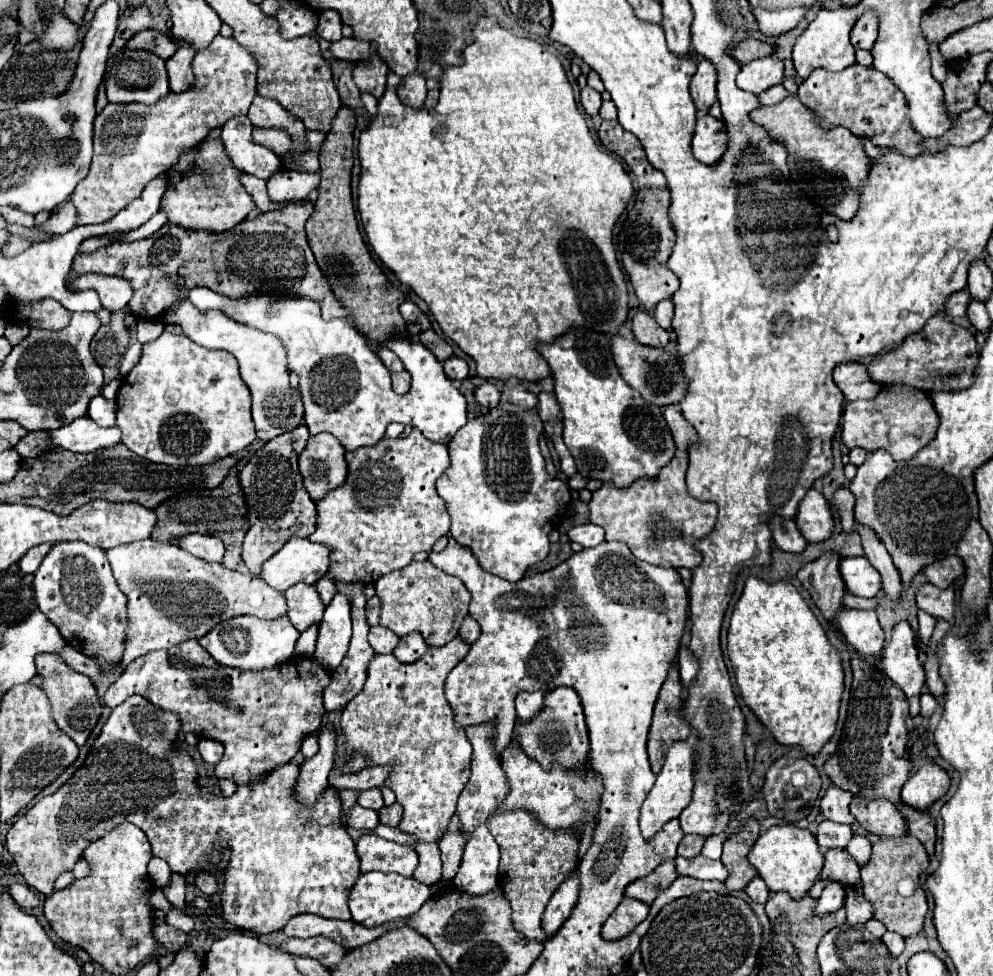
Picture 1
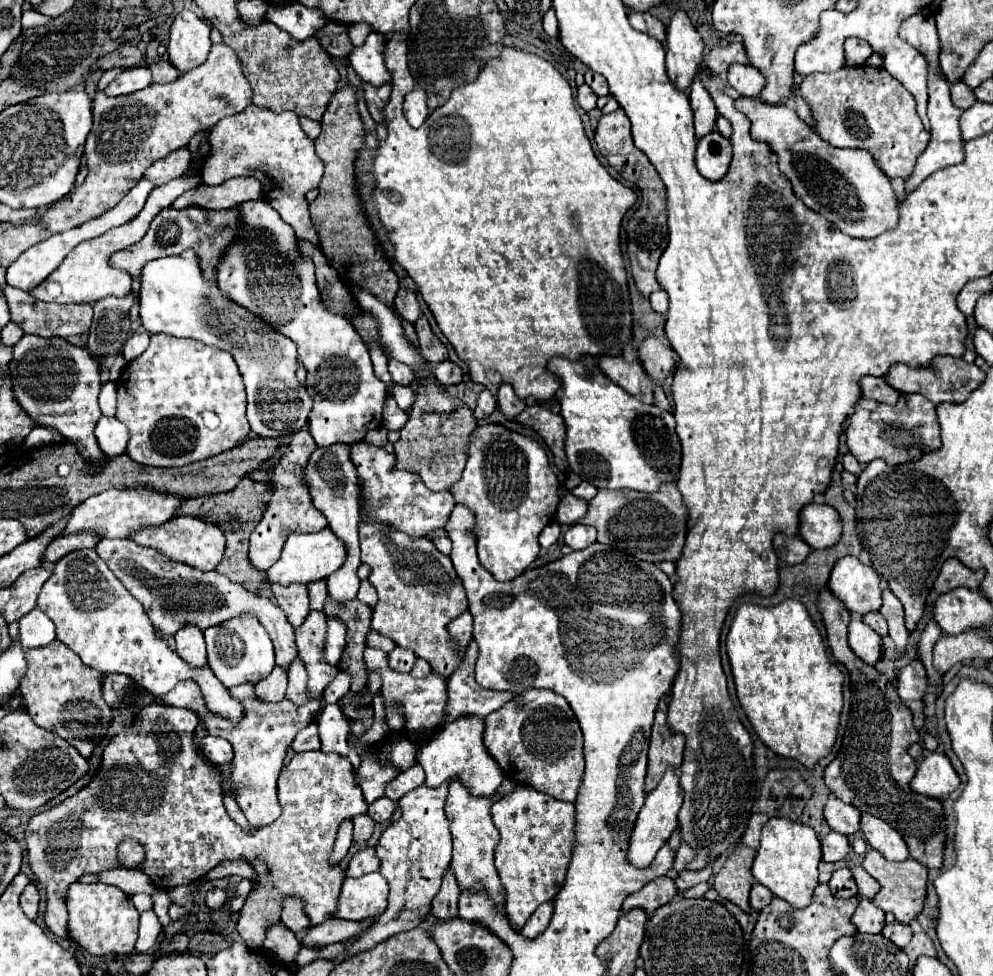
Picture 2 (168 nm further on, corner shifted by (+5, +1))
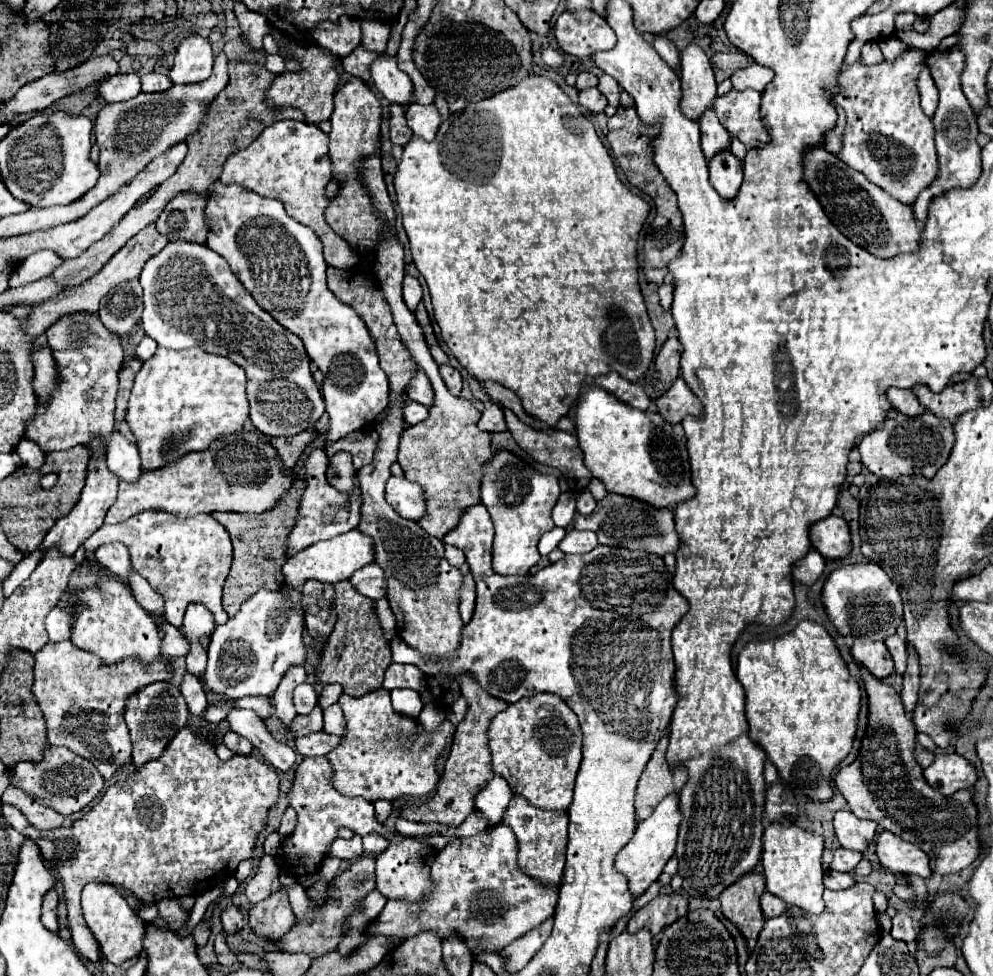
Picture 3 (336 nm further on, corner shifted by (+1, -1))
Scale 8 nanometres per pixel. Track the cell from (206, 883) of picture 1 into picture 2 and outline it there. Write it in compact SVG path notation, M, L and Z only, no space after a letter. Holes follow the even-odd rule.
M213 889L213 891L209 891L209 893L207 893L205 903L207 903L207 907L209 907L209 909L219 911L219 909L223 909L223 905L227 903L227 893L225 893L225 891L221 891L221 889Z

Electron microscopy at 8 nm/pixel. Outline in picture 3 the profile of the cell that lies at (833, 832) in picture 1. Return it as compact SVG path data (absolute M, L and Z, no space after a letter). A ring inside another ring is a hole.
M837 847L833 851L833 861L831 861L831 869L835 871L845 871L845 873L851 873L855 869L855 865L861 861L861 853L859 851L851 851L851 849L843 849L843 847Z

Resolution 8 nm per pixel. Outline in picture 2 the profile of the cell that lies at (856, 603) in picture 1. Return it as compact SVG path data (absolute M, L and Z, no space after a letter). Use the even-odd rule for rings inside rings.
M867 613L867 615L863 617L863 621L865 621L875 633L879 633L881 637L887 635L887 621L885 621L885 617L883 617L881 613Z

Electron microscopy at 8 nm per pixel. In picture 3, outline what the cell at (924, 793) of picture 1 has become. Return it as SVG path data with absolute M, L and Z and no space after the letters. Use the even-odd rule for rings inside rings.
M937 753L935 761L923 769L927 783L941 795L953 795L961 789L971 789L977 781L977 771L967 759L957 753Z

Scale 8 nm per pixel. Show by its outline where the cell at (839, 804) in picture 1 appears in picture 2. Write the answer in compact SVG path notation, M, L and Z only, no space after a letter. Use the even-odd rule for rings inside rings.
M835 795L829 797L829 801L825 805L825 819L833 831L839 831L847 837L857 833L859 831L859 817L861 817L859 809L839 801Z

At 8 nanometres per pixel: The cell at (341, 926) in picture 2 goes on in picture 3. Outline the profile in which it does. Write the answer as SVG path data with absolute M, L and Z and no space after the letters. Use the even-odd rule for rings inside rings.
M495 825L473 837L455 837L439 853L431 869L437 891L423 903L423 919L411 919L411 905L389 901L379 919L373 921L365 935L403 935L411 937L421 931L437 931L439 937L447 935L451 927L467 939L467 947L481 945L491 951L501 951L507 943L529 929L541 925L553 915L559 891L543 891L539 883L531 883L523 871L515 867L515 835L509 827Z

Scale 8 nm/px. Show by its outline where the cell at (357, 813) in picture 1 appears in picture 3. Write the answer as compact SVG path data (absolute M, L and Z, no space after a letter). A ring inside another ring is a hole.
M369 833L363 837L363 851L365 853L379 853L379 851L385 851L387 849L387 839L379 833Z

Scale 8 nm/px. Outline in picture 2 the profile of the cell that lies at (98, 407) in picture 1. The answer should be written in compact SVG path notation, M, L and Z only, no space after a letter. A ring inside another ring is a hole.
M101 417L95 427L95 437L97 437L99 449L107 457L117 457L117 455L127 453L129 433L127 433L127 427L121 421L117 421L115 417L111 417L111 419Z

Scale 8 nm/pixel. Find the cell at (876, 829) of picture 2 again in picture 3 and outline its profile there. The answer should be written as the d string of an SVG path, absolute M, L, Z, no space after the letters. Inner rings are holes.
M879 831L875 845L881 865L887 867L891 873L911 873L921 877L931 875L927 855L917 845L903 841L891 831Z

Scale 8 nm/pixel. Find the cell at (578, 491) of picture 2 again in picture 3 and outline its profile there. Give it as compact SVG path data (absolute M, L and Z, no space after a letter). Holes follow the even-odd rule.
M583 489L583 491L577 495L577 511L579 511L581 515L589 515L589 513L595 509L595 505L597 505L597 501L595 501L595 497L591 495L589 489Z

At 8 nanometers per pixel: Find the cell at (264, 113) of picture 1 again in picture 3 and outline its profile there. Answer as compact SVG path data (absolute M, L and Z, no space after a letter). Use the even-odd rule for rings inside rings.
M277 121L265 127L251 145L227 157L219 181L223 185L237 183L259 193L261 197L279 199L285 205L287 215L317 233L323 243L323 257L327 265L343 271L357 265L357 255L353 255L347 241L333 233L323 217L329 203L325 197L325 185L331 181L331 163L327 159L327 135L319 127L303 121Z

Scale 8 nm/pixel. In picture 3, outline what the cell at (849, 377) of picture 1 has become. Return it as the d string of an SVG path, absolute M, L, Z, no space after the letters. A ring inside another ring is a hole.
M889 387L887 389L887 399L891 401L893 409L903 413L903 415L919 415L919 411L923 409L923 405L917 401L917 397L911 389Z

